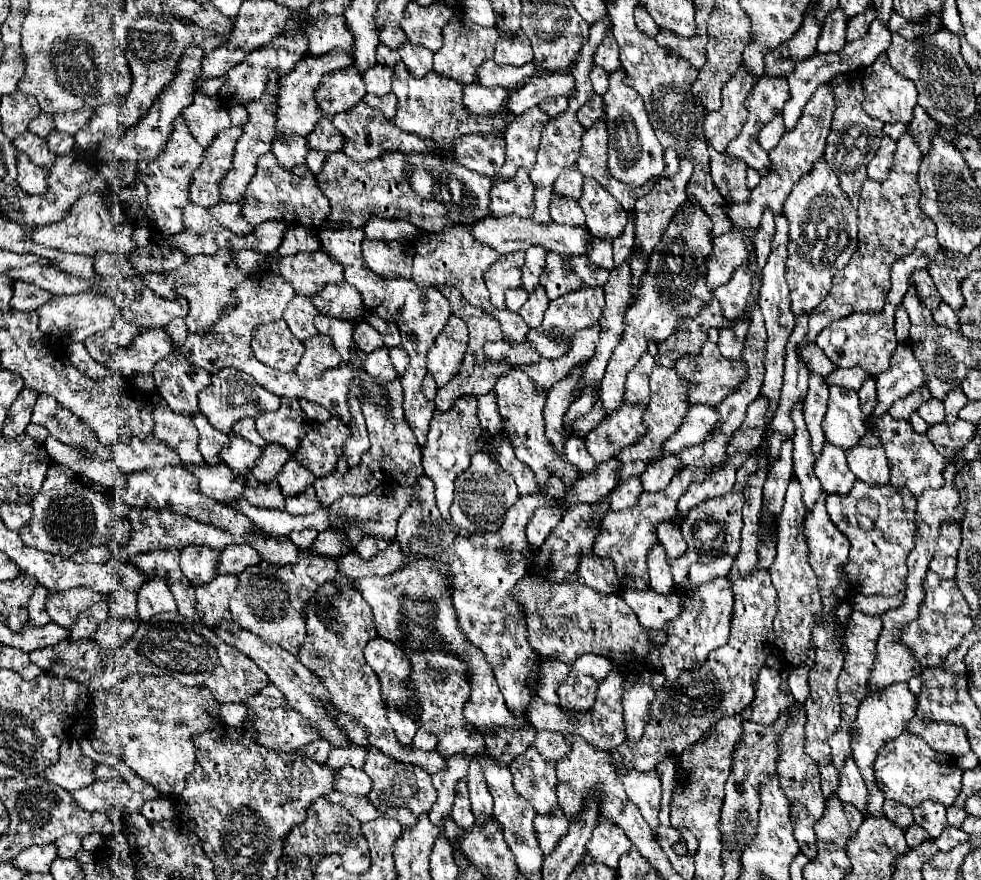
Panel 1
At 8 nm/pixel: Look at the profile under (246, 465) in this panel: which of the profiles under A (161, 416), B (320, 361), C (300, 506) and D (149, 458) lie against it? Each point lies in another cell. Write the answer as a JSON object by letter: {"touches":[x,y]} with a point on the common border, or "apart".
{"A":"apart","B":"apart","C":"apart","D":"apart"}

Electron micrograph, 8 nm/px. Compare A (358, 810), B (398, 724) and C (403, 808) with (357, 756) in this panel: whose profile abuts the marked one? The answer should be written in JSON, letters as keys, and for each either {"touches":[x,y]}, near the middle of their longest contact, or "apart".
{"A":"apart","B":"apart","C":{"touches":[365,757]}}

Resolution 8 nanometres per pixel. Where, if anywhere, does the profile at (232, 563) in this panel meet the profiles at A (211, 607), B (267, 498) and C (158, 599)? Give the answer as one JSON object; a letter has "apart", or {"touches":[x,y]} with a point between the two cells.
{"A":{"touches":[228,573]},"B":"apart","C":"apart"}

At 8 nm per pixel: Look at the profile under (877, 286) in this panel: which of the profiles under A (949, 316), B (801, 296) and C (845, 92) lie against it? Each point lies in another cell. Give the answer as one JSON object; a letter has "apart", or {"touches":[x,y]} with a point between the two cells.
{"A":"apart","B":{"touches":[841,268]},"C":{"touches":[859,192]}}

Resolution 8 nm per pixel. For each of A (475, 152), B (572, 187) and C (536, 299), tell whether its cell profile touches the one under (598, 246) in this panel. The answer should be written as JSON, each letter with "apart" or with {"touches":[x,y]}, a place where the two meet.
{"A":"apart","B":"apart","C":"apart"}

